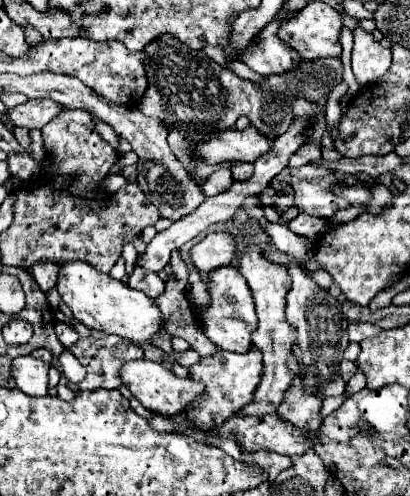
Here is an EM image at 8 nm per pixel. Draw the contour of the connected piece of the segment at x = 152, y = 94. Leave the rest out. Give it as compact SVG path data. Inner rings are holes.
M171 34L155 38L143 48L143 52L147 54L145 70L149 86L139 102L139 110L145 116L163 118L163 122L167 122L167 142L171 142L171 150L175 150L179 162L187 166L189 174L195 170L195 158L187 152L187 142L203 142L203 138L211 138L211 134L219 134L219 130L229 130L235 126L239 116L247 116L261 134L277 138L291 126L291 104L297 98L317 102L329 96L333 86L343 82L341 58L319 58L315 62L303 60L287 74L265 76L263 82L253 84L247 78L239 78L229 68L219 66L203 52L187 50L187 46Z

